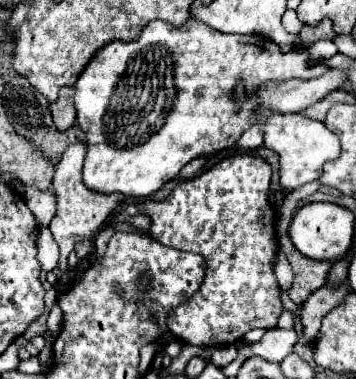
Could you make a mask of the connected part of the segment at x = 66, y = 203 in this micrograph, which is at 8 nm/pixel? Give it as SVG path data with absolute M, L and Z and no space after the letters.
M74 143L64 151L62 161L56 165L54 171L54 189L58 195L58 209L56 215L50 223L50 231L54 235L54 241L60 247L60 269L68 271L68 255L74 249L77 242L91 239L98 232L98 227L106 221L106 217L118 207L120 203L120 195L116 193L90 193L90 189L86 189L84 181L82 181L82 163L84 163L84 145L82 143Z

